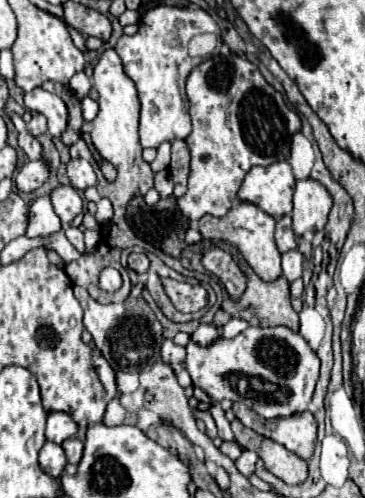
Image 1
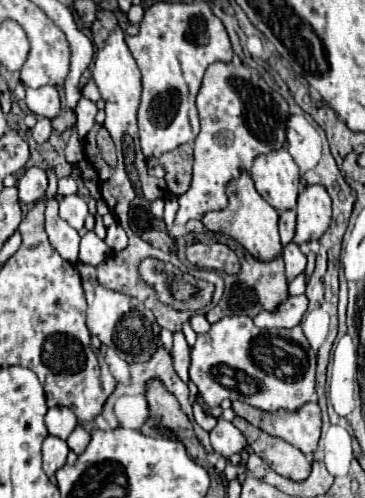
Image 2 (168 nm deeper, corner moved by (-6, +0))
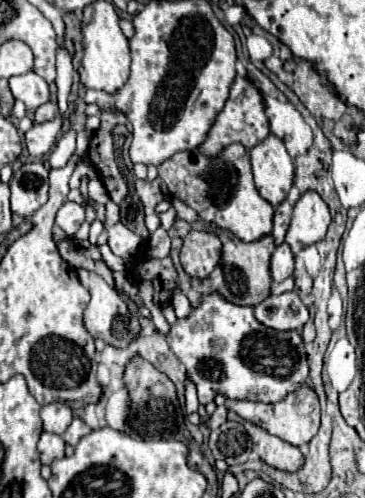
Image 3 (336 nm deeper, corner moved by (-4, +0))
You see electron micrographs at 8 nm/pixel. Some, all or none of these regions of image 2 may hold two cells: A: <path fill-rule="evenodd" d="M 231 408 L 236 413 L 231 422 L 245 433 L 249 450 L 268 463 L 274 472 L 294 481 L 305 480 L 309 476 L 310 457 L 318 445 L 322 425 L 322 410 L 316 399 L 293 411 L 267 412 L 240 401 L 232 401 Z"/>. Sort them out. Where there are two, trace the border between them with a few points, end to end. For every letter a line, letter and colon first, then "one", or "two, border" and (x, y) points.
A: two, border (236, 415), (240, 415), (271, 435), (281, 437), (310, 456)

